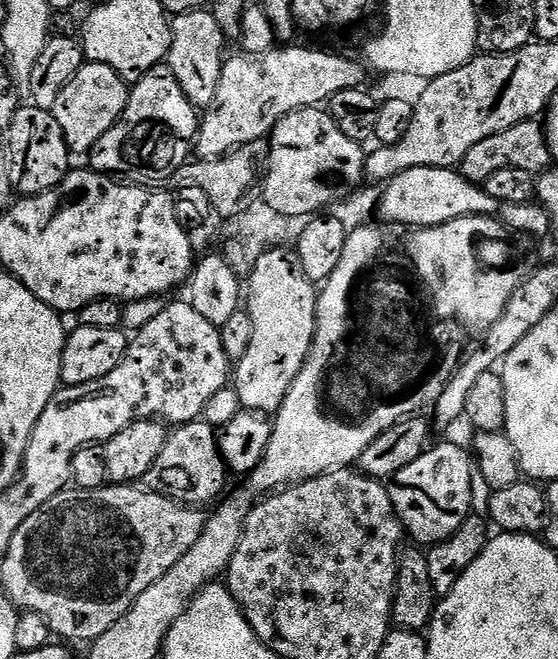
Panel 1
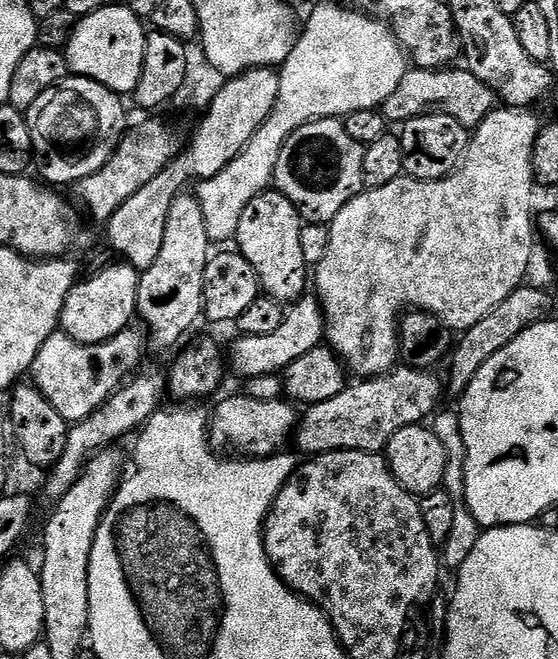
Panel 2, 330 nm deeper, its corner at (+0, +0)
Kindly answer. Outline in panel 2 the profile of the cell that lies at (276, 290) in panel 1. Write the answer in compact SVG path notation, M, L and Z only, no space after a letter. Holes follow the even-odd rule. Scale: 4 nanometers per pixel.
M269 190L258 194L246 210L242 210L242 219L234 237L235 247L254 266L254 272L260 279L263 295L272 296L279 304L291 305L305 295L310 288L310 265L302 255L302 219L294 202L281 192Z

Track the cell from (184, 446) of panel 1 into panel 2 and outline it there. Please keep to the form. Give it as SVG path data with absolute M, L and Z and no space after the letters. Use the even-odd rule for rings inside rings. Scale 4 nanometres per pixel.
M246 394L228 396L210 416L210 428L233 448L233 453L244 458L275 456L281 451L284 443L298 427L298 412L287 399L281 398L270 402L258 402L258 398L250 398Z

